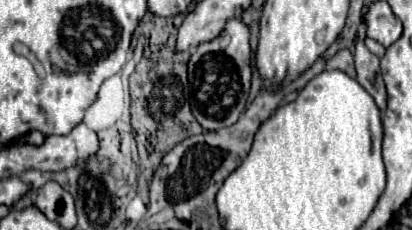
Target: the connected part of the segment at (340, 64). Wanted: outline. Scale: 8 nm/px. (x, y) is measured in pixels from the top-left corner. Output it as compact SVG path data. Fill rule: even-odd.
M340 49L332 59L328 59L326 61L326 69L338 69L338 71L344 71L350 77L354 77L356 75L356 71L354 71L354 57L352 57L350 49Z

